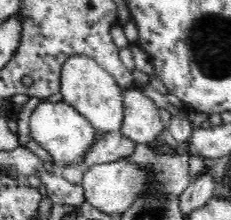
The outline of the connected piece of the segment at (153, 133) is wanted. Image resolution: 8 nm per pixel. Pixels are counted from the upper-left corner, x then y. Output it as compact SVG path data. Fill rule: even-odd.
M138 87L124 90L123 118L119 131L137 144L160 144L164 125L156 103L141 93Z

